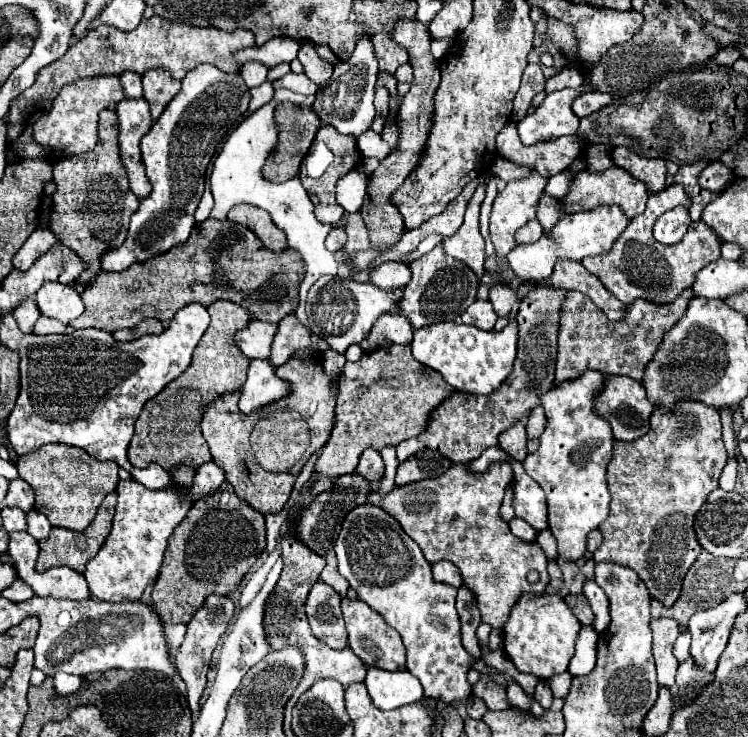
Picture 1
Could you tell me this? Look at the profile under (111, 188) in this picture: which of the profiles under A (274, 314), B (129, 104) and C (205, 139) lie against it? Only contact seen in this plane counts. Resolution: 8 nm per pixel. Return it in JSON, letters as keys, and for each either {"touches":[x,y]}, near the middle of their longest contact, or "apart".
{"A":{"touches":[91,279]},"B":{"touches":[120,156]},"C":{"touches":[124,238]}}

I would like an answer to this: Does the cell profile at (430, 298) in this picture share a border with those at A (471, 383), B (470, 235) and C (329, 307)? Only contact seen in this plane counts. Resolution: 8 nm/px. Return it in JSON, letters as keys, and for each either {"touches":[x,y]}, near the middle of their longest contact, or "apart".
{"A":{"touches":[436,322]},"B":{"touches":[461,260]},"C":{"touches":[400,300]}}

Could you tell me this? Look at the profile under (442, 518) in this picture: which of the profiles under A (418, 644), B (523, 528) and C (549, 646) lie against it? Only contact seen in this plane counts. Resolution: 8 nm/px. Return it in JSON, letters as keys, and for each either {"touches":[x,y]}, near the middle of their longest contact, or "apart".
{"A":{"touches":[402,529]},"B":{"touches":[519,537]},"C":{"touches":[516,603]}}

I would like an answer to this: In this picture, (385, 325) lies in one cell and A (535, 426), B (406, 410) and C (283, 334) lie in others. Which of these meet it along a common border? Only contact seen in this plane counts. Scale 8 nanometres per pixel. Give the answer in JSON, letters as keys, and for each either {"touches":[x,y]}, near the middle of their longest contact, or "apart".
{"A":"apart","B":{"touches":[400,344]},"C":"apart"}

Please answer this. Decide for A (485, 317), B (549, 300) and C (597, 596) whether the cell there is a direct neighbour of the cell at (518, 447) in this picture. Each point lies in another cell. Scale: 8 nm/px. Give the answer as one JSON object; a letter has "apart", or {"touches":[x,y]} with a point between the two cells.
{"A":"apart","B":{"touches":[505,429]},"C":"apart"}

